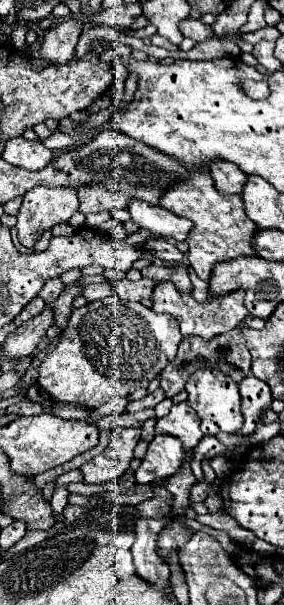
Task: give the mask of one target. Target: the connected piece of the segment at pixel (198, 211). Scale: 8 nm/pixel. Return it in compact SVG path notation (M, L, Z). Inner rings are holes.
M188 170L186 178L176 180L164 190L158 206L192 222L192 234L188 234L186 238L186 258L202 280L210 280L216 262L254 254L250 238L256 232L256 224L252 224L252 220L248 220L248 216L244 214L242 198L238 194L220 194L220 190L216 190L212 182L212 176L206 170Z

